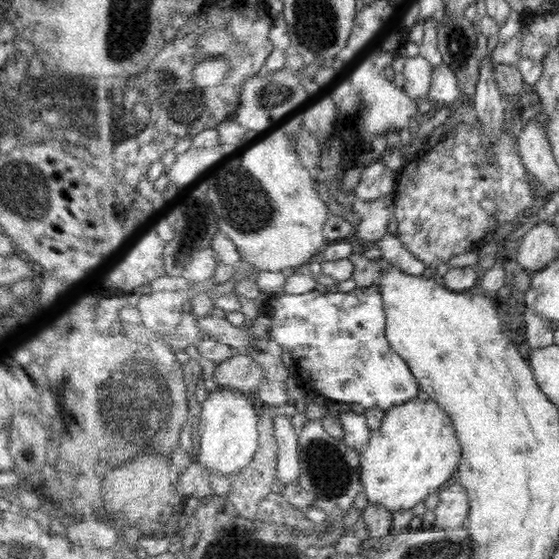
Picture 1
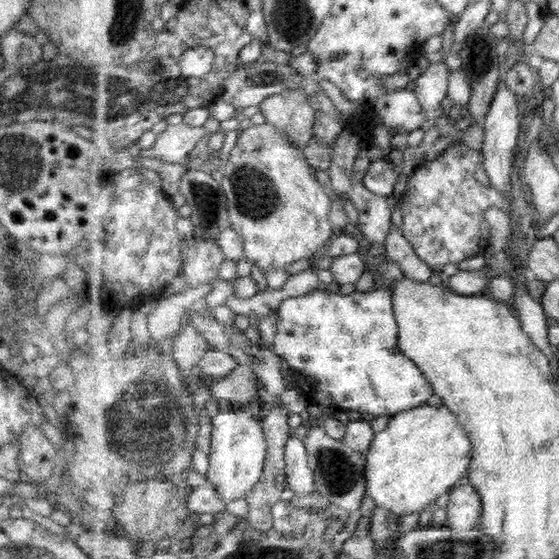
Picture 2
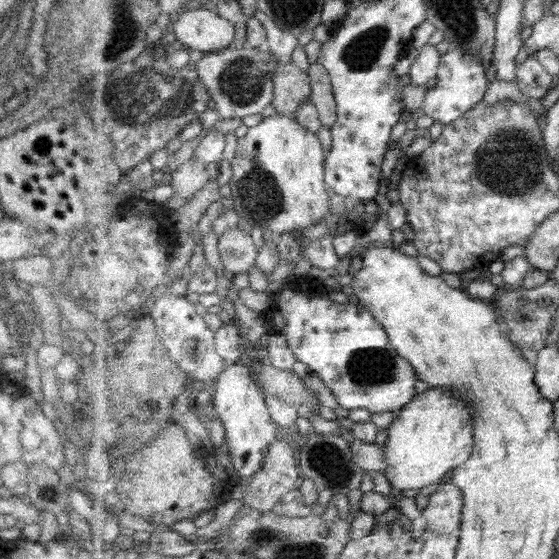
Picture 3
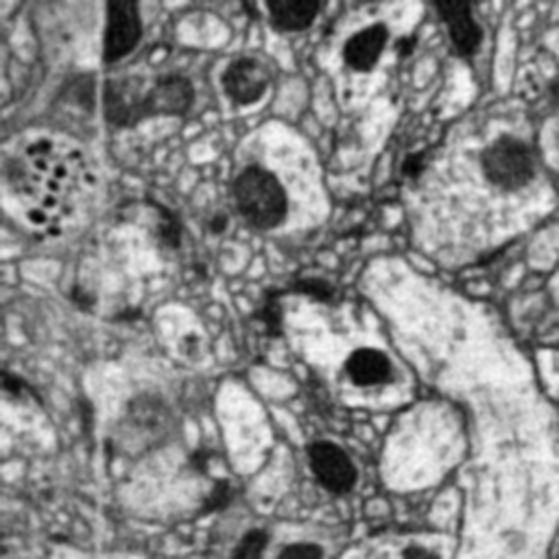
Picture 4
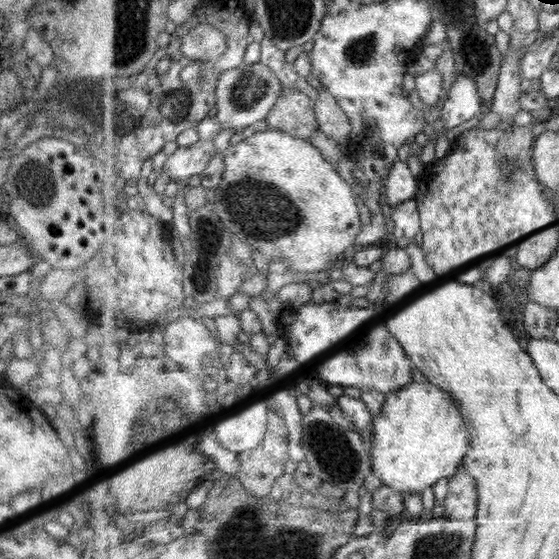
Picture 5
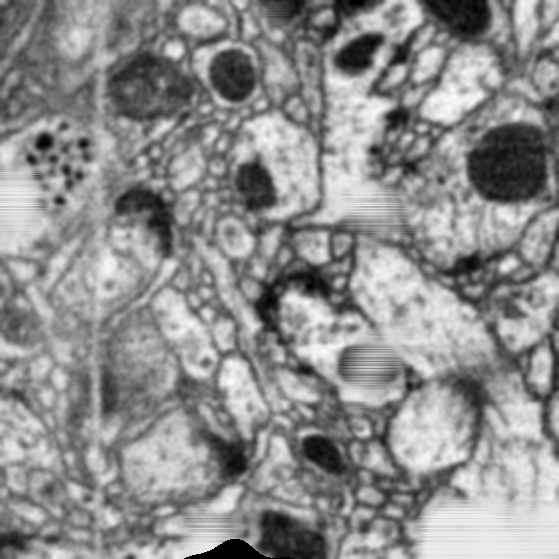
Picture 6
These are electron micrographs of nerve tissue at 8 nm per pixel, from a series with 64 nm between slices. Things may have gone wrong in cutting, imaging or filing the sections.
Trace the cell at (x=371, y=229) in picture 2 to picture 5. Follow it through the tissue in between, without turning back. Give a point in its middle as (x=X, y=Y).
(x=407, y=222)

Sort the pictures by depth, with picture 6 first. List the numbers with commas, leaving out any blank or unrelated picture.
6, 3, 4, 5, 1, 2

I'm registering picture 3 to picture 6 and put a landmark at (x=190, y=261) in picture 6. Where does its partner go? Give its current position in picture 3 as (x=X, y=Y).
(x=196, y=269)

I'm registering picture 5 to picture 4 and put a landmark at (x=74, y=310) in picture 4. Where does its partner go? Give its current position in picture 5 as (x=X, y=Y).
(x=81, y=321)

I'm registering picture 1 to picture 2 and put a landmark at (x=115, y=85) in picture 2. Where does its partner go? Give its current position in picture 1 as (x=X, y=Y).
(x=119, y=101)

